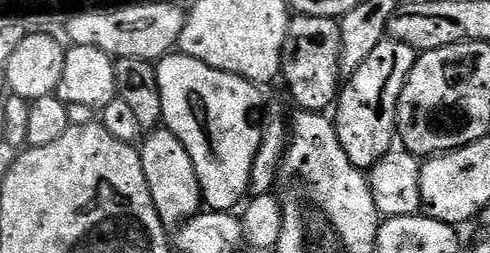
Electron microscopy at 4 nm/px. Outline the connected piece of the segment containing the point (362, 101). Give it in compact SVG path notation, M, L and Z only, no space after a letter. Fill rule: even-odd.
M391 38L382 39L371 57L359 65L340 88L335 104L335 126L337 136L351 161L356 167L372 169L383 156L394 150L397 134L397 106L405 88L407 77L417 63L418 52L411 45L403 45Z

